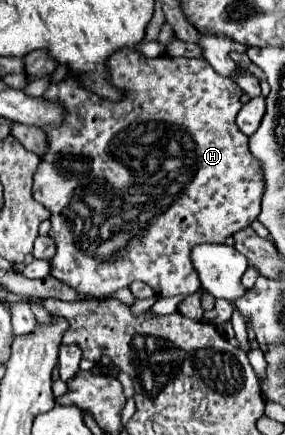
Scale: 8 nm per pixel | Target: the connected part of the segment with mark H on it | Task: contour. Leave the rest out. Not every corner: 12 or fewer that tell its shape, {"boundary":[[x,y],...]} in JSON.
{"boundary":[[204,59],[76,79],[32,195],[50,275],[192,295],[260,213],[244,91]]}

